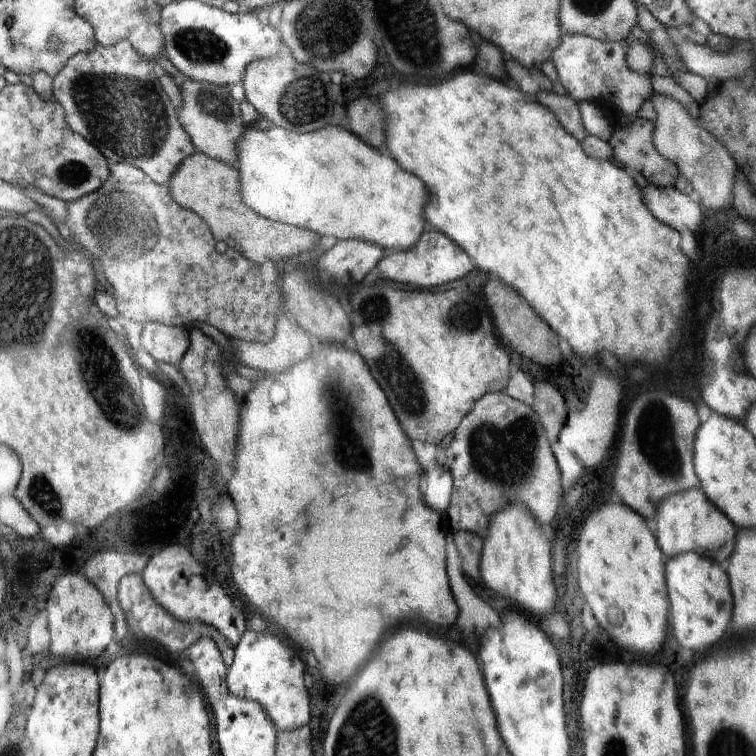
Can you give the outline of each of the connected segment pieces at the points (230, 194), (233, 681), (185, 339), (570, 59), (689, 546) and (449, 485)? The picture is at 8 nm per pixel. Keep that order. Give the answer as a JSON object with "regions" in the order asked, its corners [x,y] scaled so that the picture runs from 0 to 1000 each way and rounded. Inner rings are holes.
{"regions":[[[[259,200],[238,217],[224,239],[225,259],[241,275],[254,278],[275,299],[282,315],[312,328],[319,339],[336,349],[358,344],[368,348],[376,341],[394,339],[421,325],[423,312],[388,298],[352,291],[323,270],[317,259],[317,230],[313,221],[284,212]]],[[[327,832],[312,856],[308,876],[300,884],[298,902],[307,921],[341,929],[357,947],[365,967],[401,963],[410,952],[410,921],[402,906],[403,876],[361,839]]],[[[193,426],[185,444],[187,460],[200,471],[200,481],[221,480],[235,485],[251,459],[250,435]]],[[[743,44],[742,49],[741,61],[730,67],[729,82],[735,89],[738,106],[741,106],[741,110],[749,119],[749,126],[757,130],[765,139],[775,134],[787,138],[788,142],[796,146],[802,146],[807,151],[807,159],[817,161],[816,167],[825,169],[825,167],[836,164],[844,156],[843,149],[849,139],[862,128],[864,118],[862,108],[860,108],[861,95],[847,98],[847,95],[839,95],[828,85],[828,67],[832,62],[831,54],[792,54],[791,52],[762,44]]],[[[927,646],[905,648],[876,659],[873,665],[868,667],[868,679],[862,690],[868,698],[870,722],[881,735],[893,737],[899,731],[915,729],[950,746],[955,743],[959,749],[970,731],[974,697],[947,669],[942,669]]],[[[577,611],[573,616],[563,619],[563,648],[561,648],[561,664],[582,677],[587,685],[595,671],[599,648],[599,634],[595,622],[586,614]]]]}

